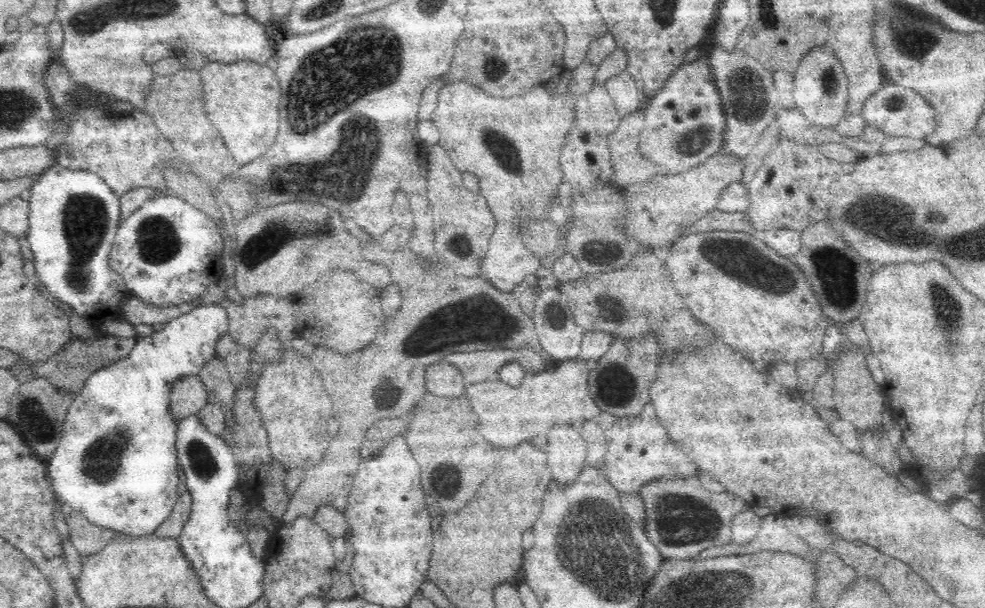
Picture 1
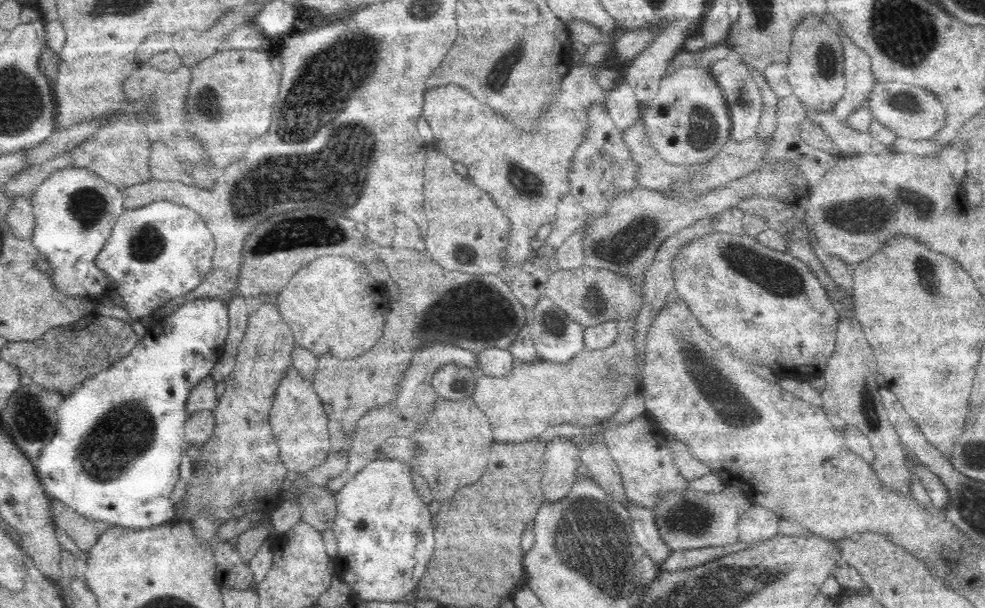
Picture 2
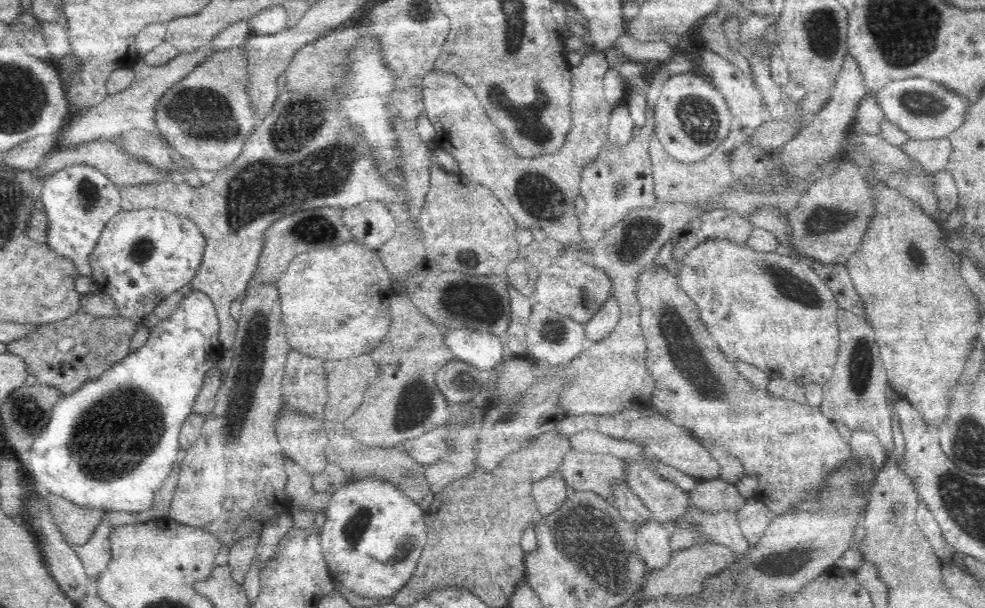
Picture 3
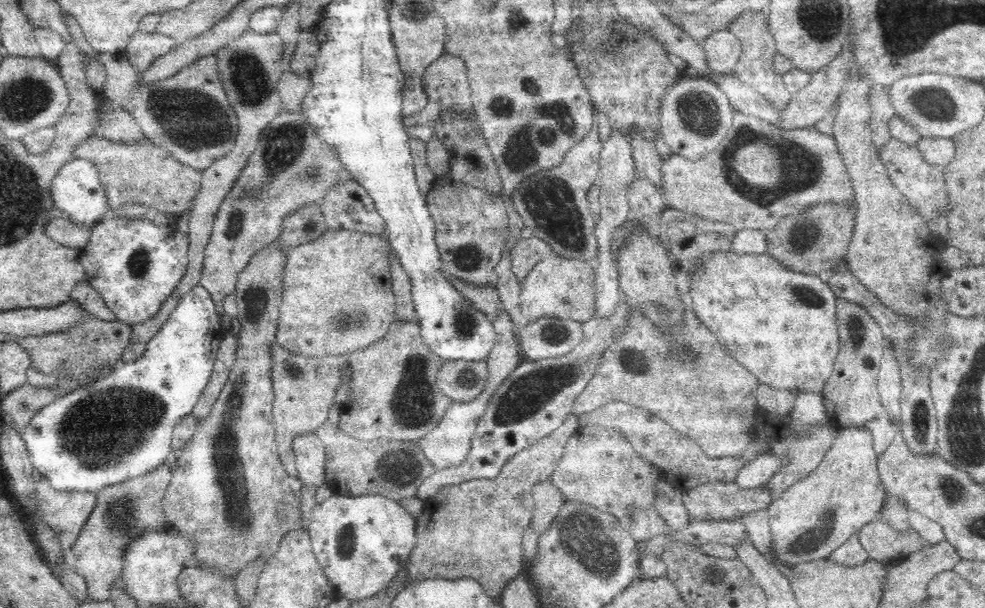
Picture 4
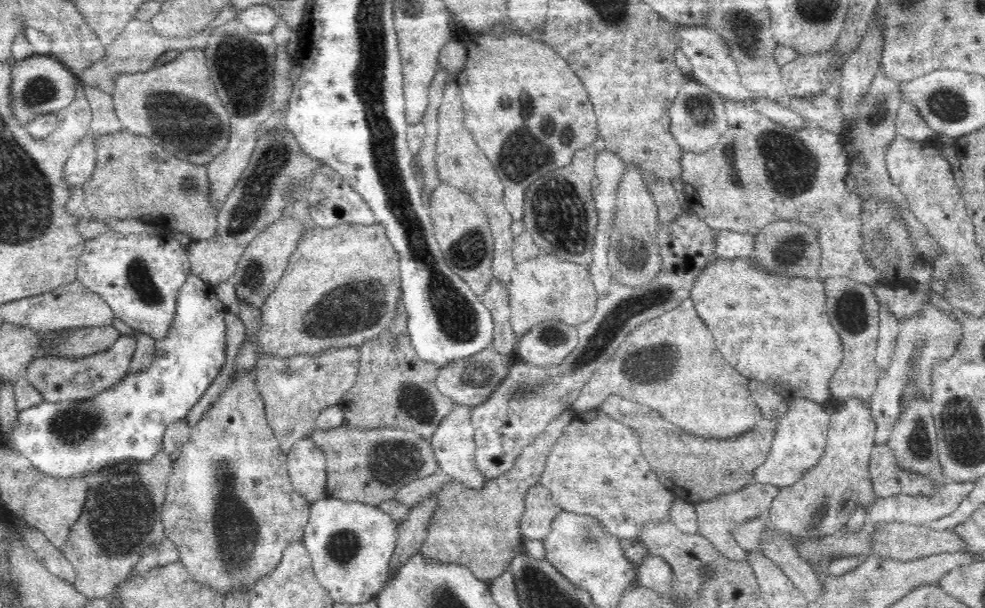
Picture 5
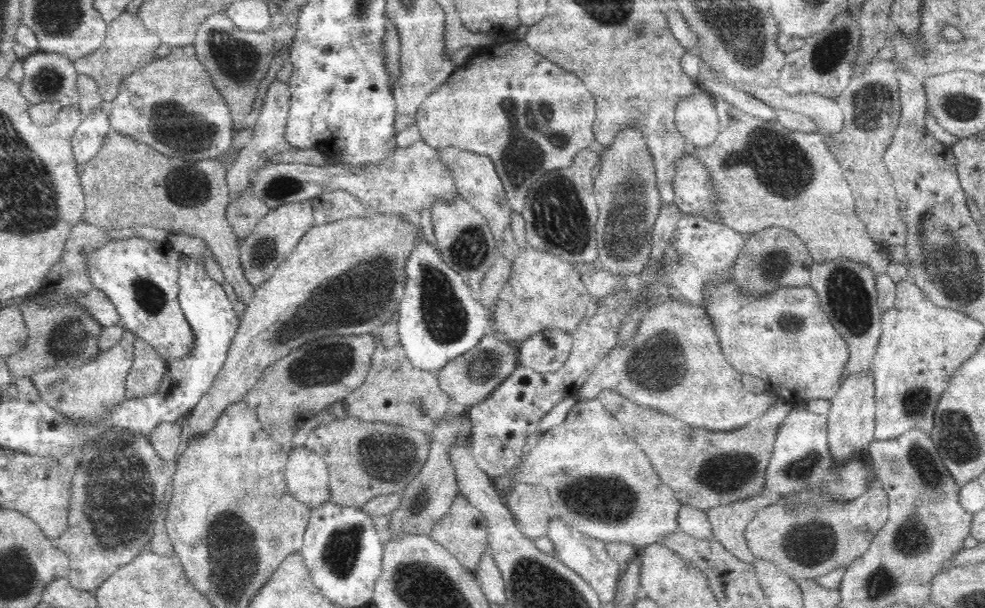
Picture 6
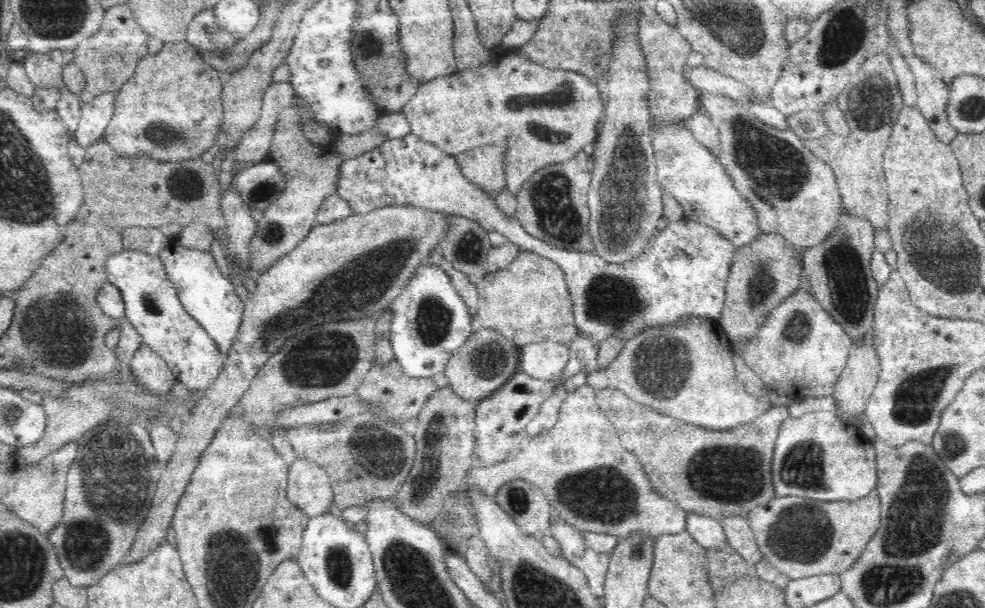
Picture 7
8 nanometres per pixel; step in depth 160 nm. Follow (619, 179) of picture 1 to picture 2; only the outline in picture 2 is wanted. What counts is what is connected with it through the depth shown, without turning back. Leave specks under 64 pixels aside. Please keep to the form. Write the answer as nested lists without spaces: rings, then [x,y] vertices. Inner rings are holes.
[[[640,118],[631,127],[622,131],[622,138],[638,165],[637,186],[653,191],[664,192],[674,181],[689,179],[700,165],[684,166],[668,164],[660,158],[657,150],[645,133],[645,124]]]

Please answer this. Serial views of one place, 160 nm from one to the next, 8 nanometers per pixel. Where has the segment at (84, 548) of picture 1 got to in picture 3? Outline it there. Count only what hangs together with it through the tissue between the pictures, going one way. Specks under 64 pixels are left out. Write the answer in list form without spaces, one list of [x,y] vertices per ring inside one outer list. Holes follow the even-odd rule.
[[[44,492],[56,526],[71,546],[84,546],[98,528],[105,511],[78,506],[61,496]]]

